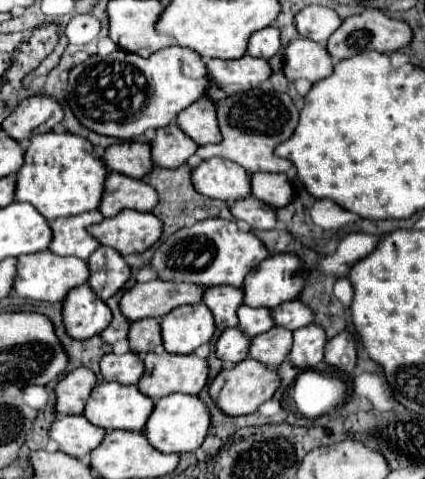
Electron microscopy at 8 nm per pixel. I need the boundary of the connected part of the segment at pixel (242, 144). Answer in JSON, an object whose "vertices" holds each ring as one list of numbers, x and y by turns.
{"vertices":[[249,90,243,94,235,94,217,104,217,120,223,134,223,142,199,146,197,156,203,160,221,156,231,162,241,164,249,174,255,172,287,172,293,164,285,158,275,156,275,146,289,140,293,130,299,124,299,110,293,100,275,90]]}

